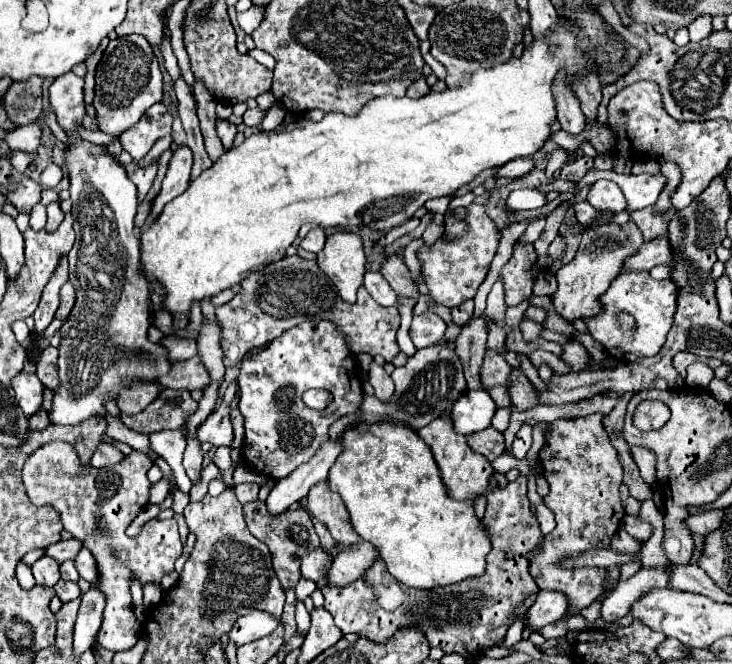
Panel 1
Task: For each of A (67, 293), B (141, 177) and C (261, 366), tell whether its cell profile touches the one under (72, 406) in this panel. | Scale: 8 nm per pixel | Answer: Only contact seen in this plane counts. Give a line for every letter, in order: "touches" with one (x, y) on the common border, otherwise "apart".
A: touches (75, 297)
B: touches (133, 185)
C: apart

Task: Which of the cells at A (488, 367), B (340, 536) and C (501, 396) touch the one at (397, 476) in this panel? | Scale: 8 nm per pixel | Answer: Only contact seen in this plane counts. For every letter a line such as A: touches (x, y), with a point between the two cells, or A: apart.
A: apart
B: touches (346, 508)
C: apart

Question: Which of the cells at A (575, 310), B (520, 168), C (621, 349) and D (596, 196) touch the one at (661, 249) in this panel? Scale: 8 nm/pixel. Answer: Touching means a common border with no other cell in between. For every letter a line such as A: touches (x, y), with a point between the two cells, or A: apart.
A: touches (628, 255)
B: apart
C: touches (634, 271)
D: apart

